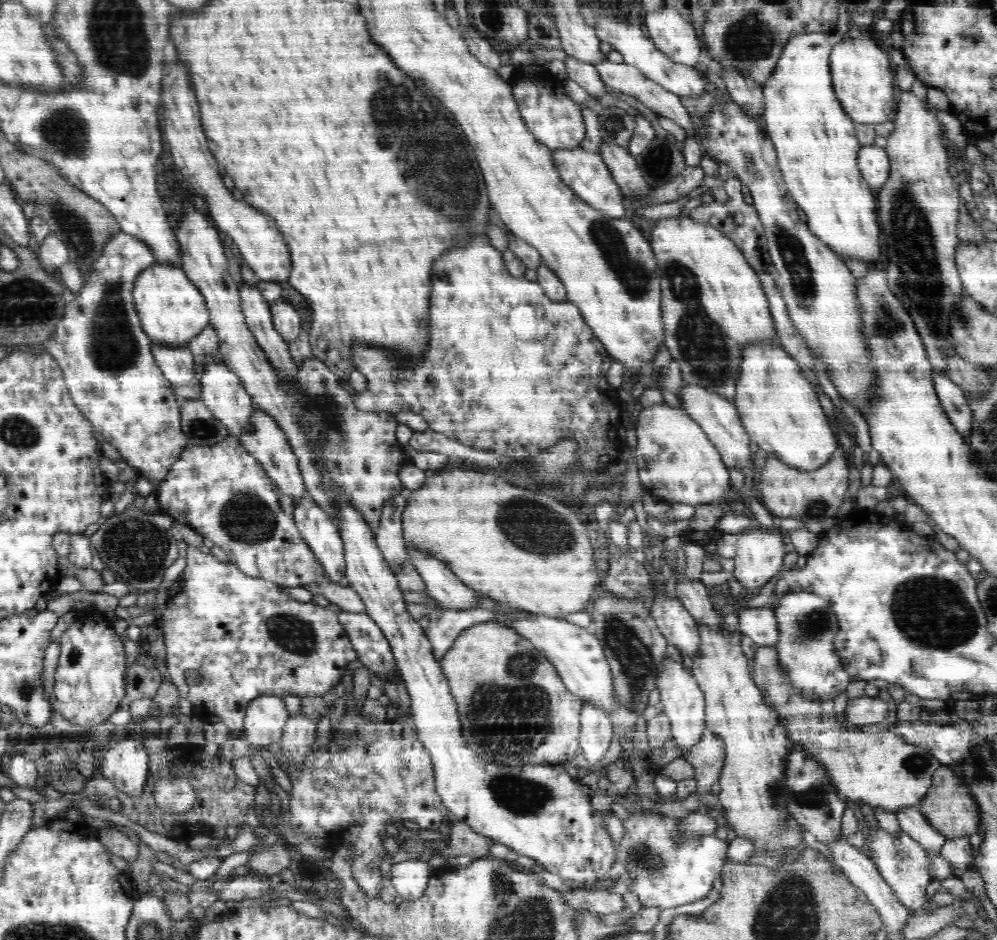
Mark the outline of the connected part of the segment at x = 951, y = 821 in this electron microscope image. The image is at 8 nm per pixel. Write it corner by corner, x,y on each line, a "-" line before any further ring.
940,765
933,773
932,784
928,792
916,804
919,811
927,818
929,824
947,839
966,837
978,832
978,805
962,779
956,774
955,768

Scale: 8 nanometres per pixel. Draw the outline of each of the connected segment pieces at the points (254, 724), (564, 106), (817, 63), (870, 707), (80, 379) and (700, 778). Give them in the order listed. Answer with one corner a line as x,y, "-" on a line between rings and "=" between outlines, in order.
262,693
247,705
243,736
257,749
275,747
282,738
290,716
283,697
274,693
=
529,80
518,82
512,90
514,90
514,99
518,104
520,115
536,140
552,151
580,147
580,142
586,136
582,109
572,98
566,96
565,92
562,92
562,88
542,86
=
812,33
800,34
796,38
788,40
788,46
782,49
780,58
778,59
775,69
772,71
771,77
768,78
766,84
762,85
764,92
764,122
766,122
766,132
768,137
772,140
773,146
776,149
778,156
779,168
781,169
783,180
788,191
788,194
796,201
798,208
801,208
806,214
806,224
809,230
821,241
824,242
832,251
838,256
849,255
856,256
865,261
866,264
880,264
880,256
882,256
882,248
880,245
880,223
877,217
877,202
875,198
875,190
869,187
869,184
864,181
860,175
860,168
858,167
858,153
862,148
860,140
855,132
855,123
844,113
839,100
835,96
832,86
832,75
830,70
830,54
832,48
839,42
846,38
842,38
842,34
832,33
=
863,694
846,704
845,716
847,723
855,726
878,725
888,718
888,702
877,697
=
121,231
119,234
116,234
116,237
111,239
111,242
108,242
106,247
102,248
100,258
96,258
96,260
97,262
92,264
92,274
90,274
88,282
83,282
79,294
74,296
74,299
70,302
66,302
64,318
56,324
54,334
52,334
50,339
46,340
43,345
45,350
56,359
58,366
62,369
67,391
70,393
71,399
76,403
76,406
81,410
81,413
93,424
95,430
102,434
105,442
109,442
114,448
117,448
122,456
122,460
124,460
123,464
134,468
139,476
149,478
154,488
154,485
159,485
166,478
166,475
170,472
171,466
178,460
180,454
184,452
184,449
190,443
188,436
184,434
181,427
181,407
176,403
177,395
174,394
172,385
164,377
164,373
156,364
151,351
153,345
152,339
144,332
141,326
141,320
135,309
135,300
132,296
132,289
135,285
136,278
139,277
140,272
156,263
156,259
152,254
152,249
144,242
140,241
132,234
=
706,730
687,755
682,756
694,769
697,780
696,793
704,796
710,787
718,782
725,763
725,744
716,734

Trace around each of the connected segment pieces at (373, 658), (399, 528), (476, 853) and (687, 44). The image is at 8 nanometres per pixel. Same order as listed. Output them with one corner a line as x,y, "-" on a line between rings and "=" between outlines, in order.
341,611
337,614
340,625
358,654
358,660
369,669
370,674
384,681
402,681
392,648
378,624
366,613
=
400,494
391,496
384,503
380,524
375,530
375,539
384,559
396,574
397,568
407,562
407,548
404,543
402,516
407,499
=
452,821
450,842
444,850
424,850
423,856
419,859
428,862
434,855
441,854
445,859
457,856
470,856
472,859
482,859
489,857
490,846
493,840
487,836
478,834
466,823
=
667,6
647,12
644,26
652,42
672,61
701,67
704,58
695,28
676,9

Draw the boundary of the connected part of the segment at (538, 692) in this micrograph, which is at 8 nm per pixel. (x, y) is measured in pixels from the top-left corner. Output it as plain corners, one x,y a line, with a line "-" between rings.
498,622
474,624
461,632
440,663
456,701
463,737
478,757
504,766
556,765
576,758
583,700
566,688
554,665
515,630

